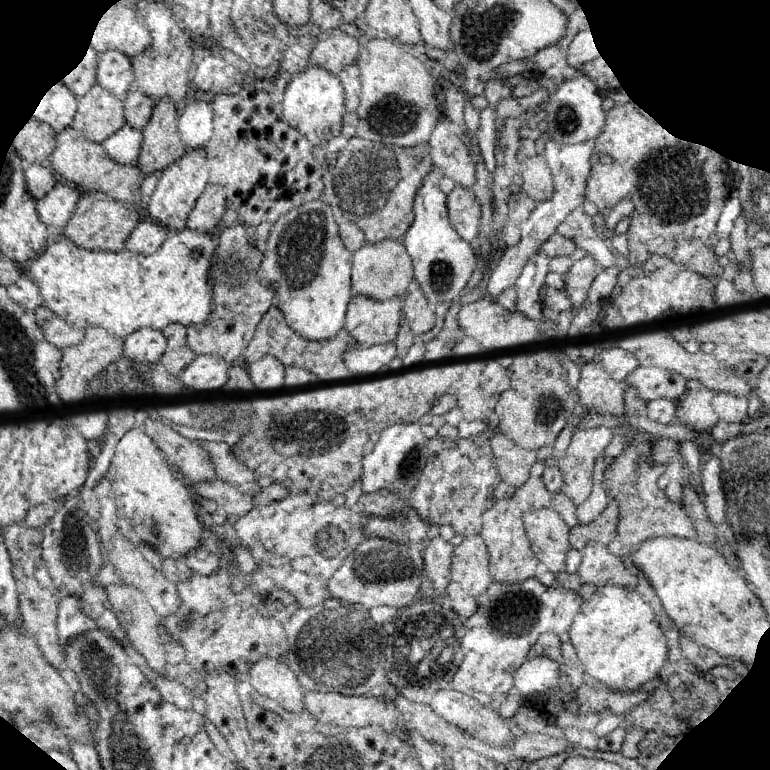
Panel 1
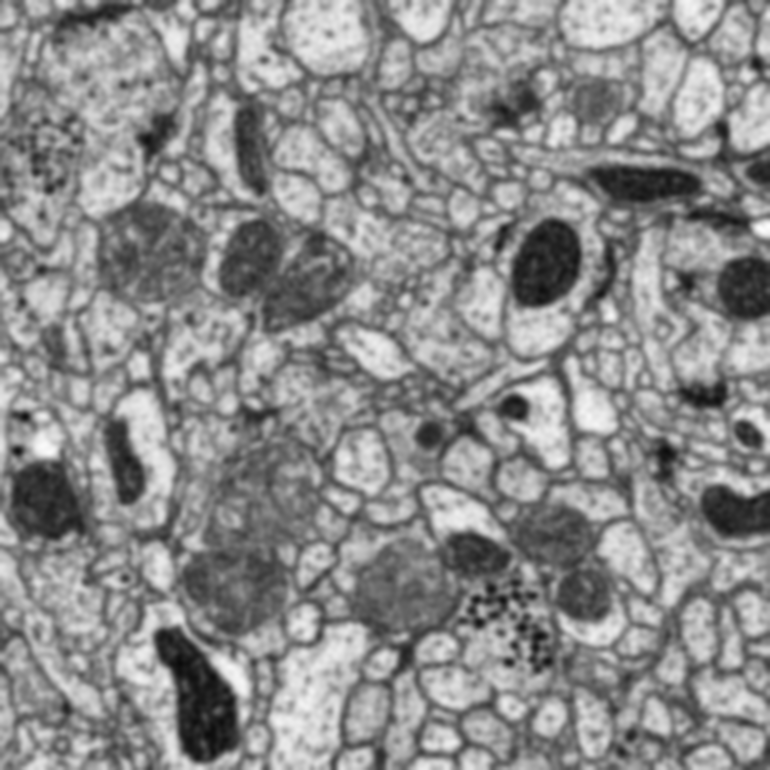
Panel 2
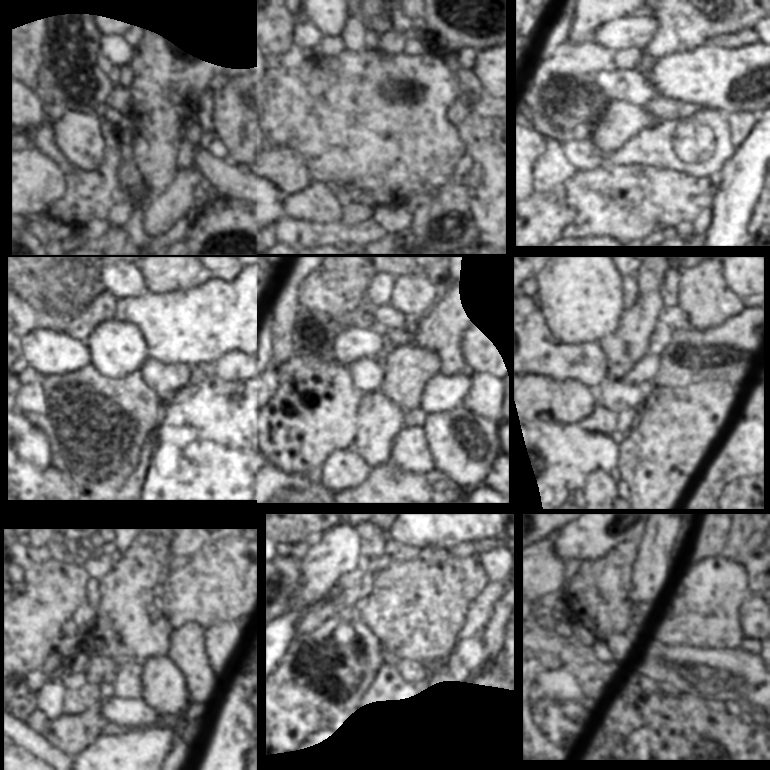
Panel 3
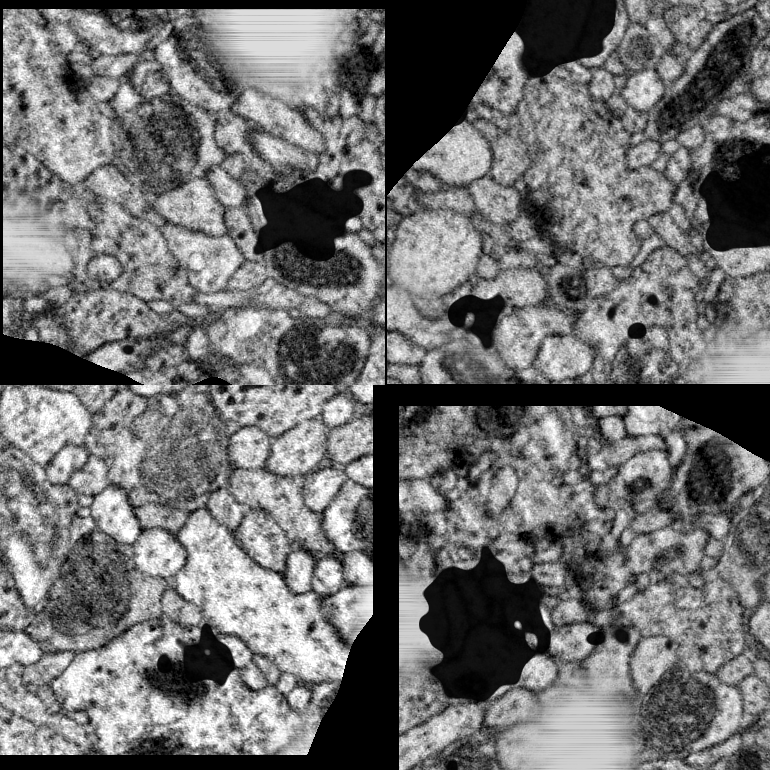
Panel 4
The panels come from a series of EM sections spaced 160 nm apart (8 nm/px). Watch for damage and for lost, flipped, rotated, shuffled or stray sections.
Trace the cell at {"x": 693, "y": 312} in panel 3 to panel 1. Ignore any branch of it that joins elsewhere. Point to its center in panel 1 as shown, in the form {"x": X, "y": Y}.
{"x": 510, "y": 559}

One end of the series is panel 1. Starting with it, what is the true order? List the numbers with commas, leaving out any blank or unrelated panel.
1, 2, 4, 3

